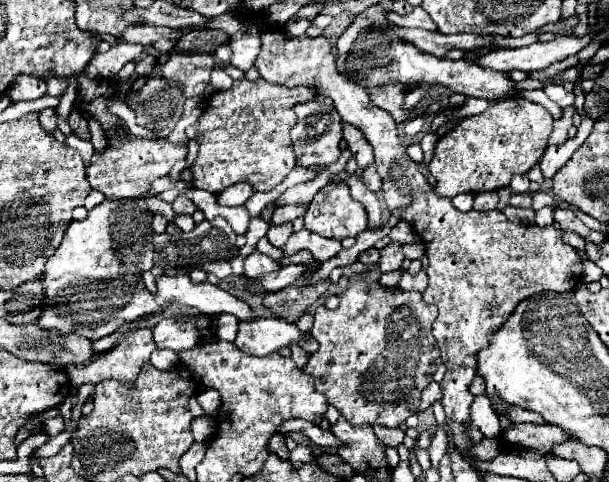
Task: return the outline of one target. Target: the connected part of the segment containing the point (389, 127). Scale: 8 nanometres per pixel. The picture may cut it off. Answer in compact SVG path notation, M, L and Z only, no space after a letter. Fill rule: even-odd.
M259 17L258 26L262 31L262 47L260 53L256 55L254 67L258 69L260 77L284 85L284 87L312 87L318 95L330 97L334 101L336 111L340 117L352 125L356 125L368 139L368 143L374 149L374 161L378 165L378 173L382 177L382 187L384 187L384 199L390 211L402 209L402 217L412 225L412 229L420 235L422 243L426 245L426 257L428 257L428 287L424 291L424 301L430 305L438 307L438 319L432 325L432 335L438 341L440 353L442 353L442 363L446 365L446 377L442 381L442 405L446 411L446 425L452 431L452 441L458 447L458 451L464 455L464 459L470 465L476 465L478 459L468 455L468 449L474 445L472 439L466 435L466 429L472 425L470 421L470 405L474 401L474 395L468 391L470 381L476 375L476 351L484 349L488 345L488 333L500 327L504 319L510 315L512 307L516 307L524 297L540 293L540 291L572 291L580 279L582 279L582 259L578 257L576 249L570 247L568 243L562 241L562 231L554 229L552 225L548 227L538 227L538 225L520 225L512 223L506 219L504 213L500 211L468 211L462 213L454 209L452 201L448 197L438 197L426 177L418 171L418 165L408 157L406 147L398 139L396 123L388 111L380 107L372 107L368 103L364 87L348 79L346 75L340 75L336 69L336 53L332 51L332 43L326 37L316 37L310 39L308 35L300 37L290 37L280 32L275 25L271 25Z

